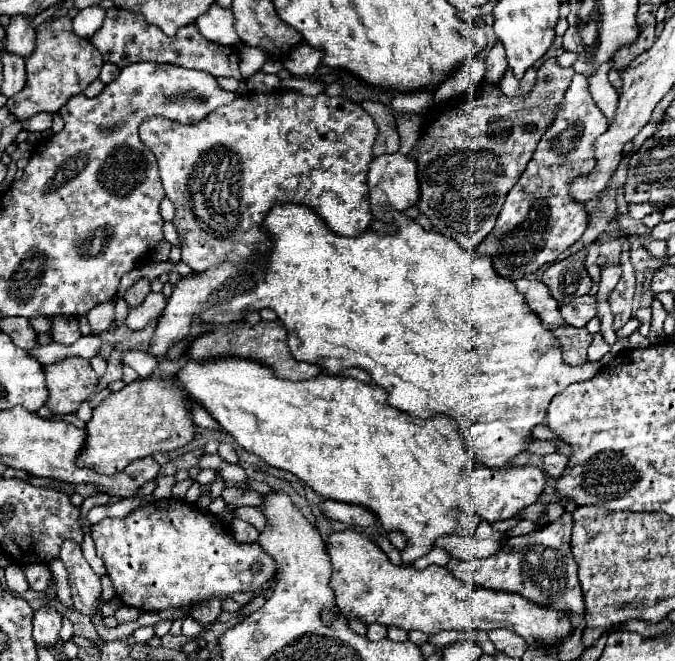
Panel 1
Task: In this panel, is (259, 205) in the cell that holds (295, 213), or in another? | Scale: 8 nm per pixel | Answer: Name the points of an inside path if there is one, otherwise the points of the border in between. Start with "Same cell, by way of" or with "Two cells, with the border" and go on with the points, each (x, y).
Two cells, with the border (266, 235), (261, 231), (262, 222), (266, 218), (267, 213), (274, 206), (280, 204), (305, 204), (308, 208), (318, 212), (322, 220)

